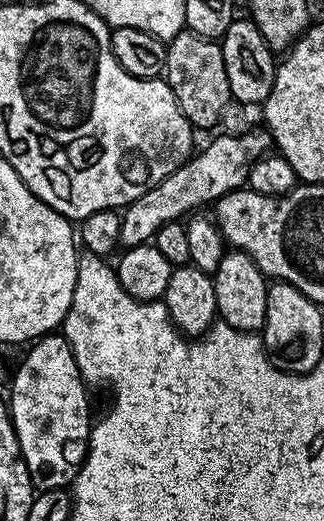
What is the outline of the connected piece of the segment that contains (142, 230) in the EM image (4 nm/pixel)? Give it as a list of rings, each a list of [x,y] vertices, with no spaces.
[[[264,131],[244,133],[241,137],[236,133],[224,133],[214,138],[201,153],[199,150],[182,167],[178,167],[178,171],[166,175],[166,179],[146,191],[146,195],[124,206],[120,213],[120,245],[124,249],[133,249],[149,244],[166,223],[187,218],[203,210],[200,209],[203,205],[211,206],[227,193],[241,188],[247,182],[254,162],[265,156],[269,149],[270,138]]]

